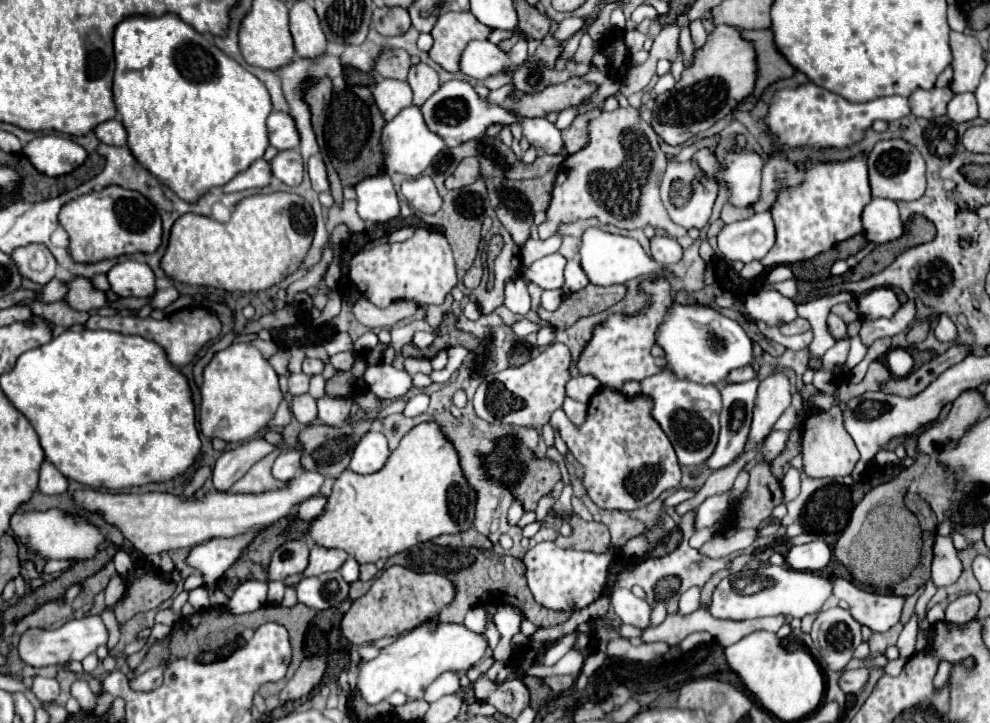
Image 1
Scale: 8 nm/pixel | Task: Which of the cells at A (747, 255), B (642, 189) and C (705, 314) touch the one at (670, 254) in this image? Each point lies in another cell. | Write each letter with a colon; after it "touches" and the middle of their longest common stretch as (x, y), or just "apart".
A: apart
B: touches (672, 236)
C: apart

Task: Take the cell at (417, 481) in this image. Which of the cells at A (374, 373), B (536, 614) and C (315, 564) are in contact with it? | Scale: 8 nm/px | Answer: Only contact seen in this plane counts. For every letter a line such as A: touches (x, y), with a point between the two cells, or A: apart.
A: apart
B: touches (408, 548)
C: touches (331, 548)

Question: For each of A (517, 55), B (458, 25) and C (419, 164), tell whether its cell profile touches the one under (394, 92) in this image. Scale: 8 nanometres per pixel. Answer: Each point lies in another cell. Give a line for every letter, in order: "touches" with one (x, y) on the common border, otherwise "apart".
A: apart
B: apart
C: touches (399, 112)

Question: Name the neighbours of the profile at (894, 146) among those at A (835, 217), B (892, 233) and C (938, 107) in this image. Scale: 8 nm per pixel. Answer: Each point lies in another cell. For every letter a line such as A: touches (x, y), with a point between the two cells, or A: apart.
A: touches (867, 177)
B: touches (886, 198)
C: apart

